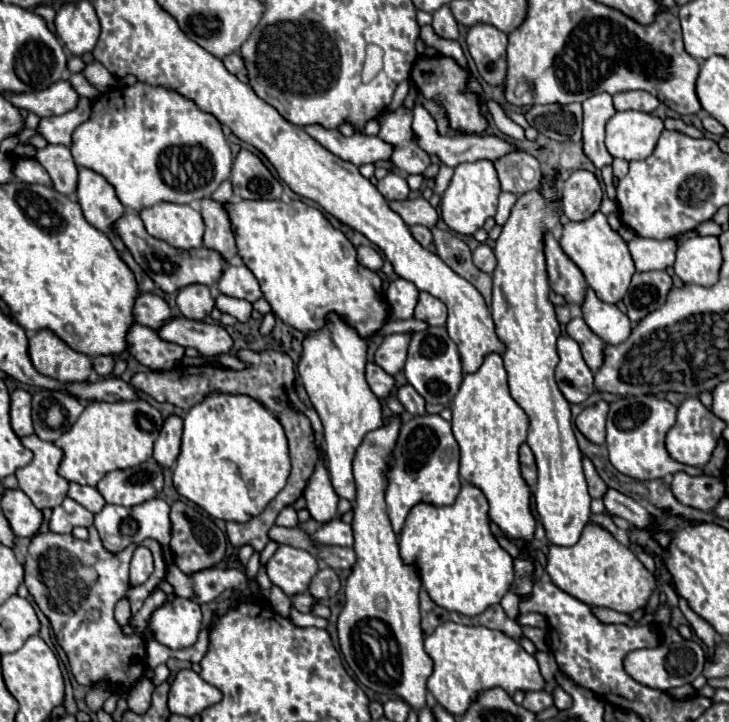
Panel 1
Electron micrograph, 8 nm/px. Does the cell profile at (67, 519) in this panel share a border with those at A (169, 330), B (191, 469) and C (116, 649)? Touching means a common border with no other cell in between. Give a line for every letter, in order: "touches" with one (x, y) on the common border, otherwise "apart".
A: apart
B: apart
C: touches (60, 532)

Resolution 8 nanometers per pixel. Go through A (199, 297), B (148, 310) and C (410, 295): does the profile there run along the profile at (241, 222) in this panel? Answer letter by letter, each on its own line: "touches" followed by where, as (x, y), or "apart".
A: apart
B: apart
C: touches (386, 306)

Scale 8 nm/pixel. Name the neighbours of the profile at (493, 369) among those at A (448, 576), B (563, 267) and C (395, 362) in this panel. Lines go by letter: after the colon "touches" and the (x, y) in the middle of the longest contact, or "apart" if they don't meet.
A: touches (483, 494)
B: apart
C: apart

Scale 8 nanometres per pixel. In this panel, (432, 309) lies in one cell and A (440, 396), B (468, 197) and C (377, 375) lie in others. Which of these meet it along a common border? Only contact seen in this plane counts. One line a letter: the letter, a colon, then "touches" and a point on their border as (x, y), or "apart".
A: touches (436, 325)
B: apart
C: apart

